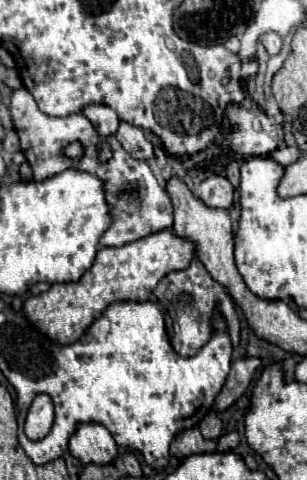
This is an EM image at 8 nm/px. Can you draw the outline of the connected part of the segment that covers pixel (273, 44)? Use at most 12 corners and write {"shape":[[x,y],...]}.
{"shape":[[273,31],[261,37],[269,55],[281,51],[281,37]]}

